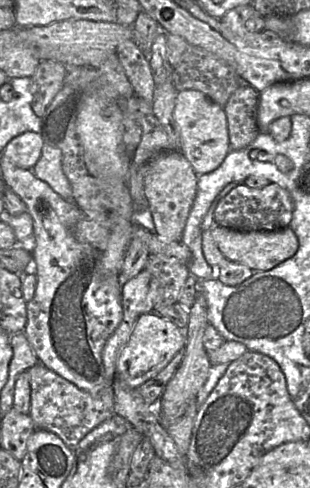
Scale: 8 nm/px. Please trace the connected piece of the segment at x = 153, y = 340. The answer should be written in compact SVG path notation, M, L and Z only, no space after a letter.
M158 313L142 314L119 353L116 367L117 379L131 389L138 389L166 367L178 352L185 349L187 335L184 331Z

